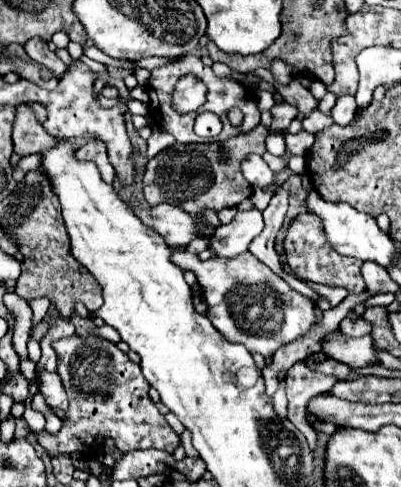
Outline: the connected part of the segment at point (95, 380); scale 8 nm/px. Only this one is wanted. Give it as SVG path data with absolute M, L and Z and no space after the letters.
M71 335L67 339L59 339L51 343L55 353L57 353L57 375L63 381L63 387L69 395L69 411L65 413L63 427L57 435L47 433L45 429L39 431L37 443L47 451L49 457L57 455L71 455L71 453L88 453L97 451L105 439L113 439L117 449L121 453L137 451L137 449L161 449L167 453L173 453L179 447L179 435L171 429L171 425L165 421L165 417L157 411L149 397L149 383L141 375L141 367L133 363L127 353L123 353L115 343L101 339L101 337L81 337L81 335Z

